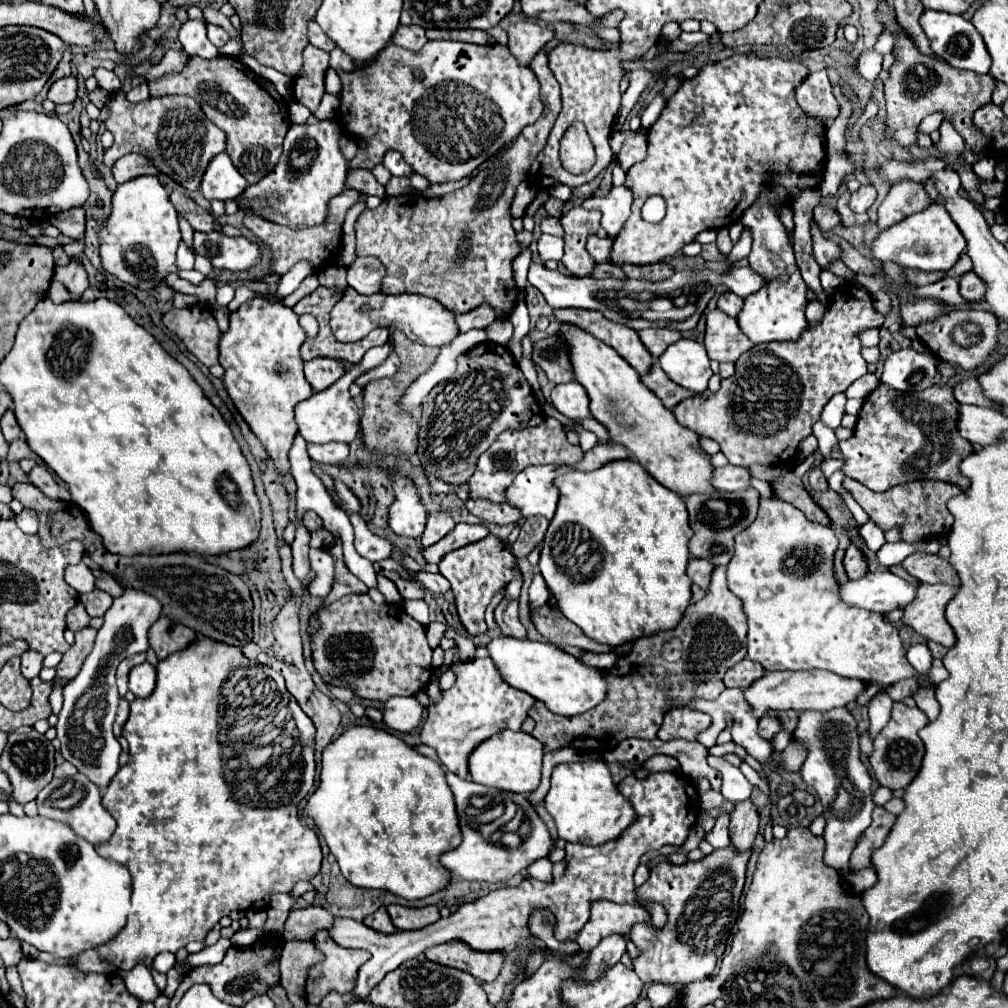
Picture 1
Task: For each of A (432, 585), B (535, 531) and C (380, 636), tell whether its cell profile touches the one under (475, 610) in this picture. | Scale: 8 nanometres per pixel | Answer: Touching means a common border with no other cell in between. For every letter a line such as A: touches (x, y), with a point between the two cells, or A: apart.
A: touches (447, 580)
B: touches (512, 552)
C: apart

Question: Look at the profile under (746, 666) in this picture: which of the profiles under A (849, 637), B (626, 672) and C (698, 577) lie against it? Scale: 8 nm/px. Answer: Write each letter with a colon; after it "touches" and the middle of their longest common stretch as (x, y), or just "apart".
A: touches (756, 662)
B: touches (730, 668)
C: apart

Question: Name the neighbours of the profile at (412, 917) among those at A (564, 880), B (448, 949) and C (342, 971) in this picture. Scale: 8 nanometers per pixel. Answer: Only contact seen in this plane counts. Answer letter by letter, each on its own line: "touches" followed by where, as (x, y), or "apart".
A: touches (419, 928)
B: apart
C: apart

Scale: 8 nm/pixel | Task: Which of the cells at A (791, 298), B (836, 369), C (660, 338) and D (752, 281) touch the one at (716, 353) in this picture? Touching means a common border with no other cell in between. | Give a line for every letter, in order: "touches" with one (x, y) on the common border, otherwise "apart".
A: touches (743, 332)
B: touches (745, 351)
C: apart
D: apart

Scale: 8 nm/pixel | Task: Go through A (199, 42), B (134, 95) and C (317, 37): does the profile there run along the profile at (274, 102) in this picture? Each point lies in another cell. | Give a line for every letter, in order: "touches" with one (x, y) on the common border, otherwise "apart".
A: touches (203, 57)
B: touches (150, 89)
C: apart

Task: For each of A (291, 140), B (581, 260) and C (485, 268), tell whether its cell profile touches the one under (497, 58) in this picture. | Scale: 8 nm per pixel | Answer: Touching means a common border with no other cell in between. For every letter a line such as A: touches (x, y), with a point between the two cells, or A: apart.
A: touches (340, 125)
B: apart
C: touches (533, 121)

